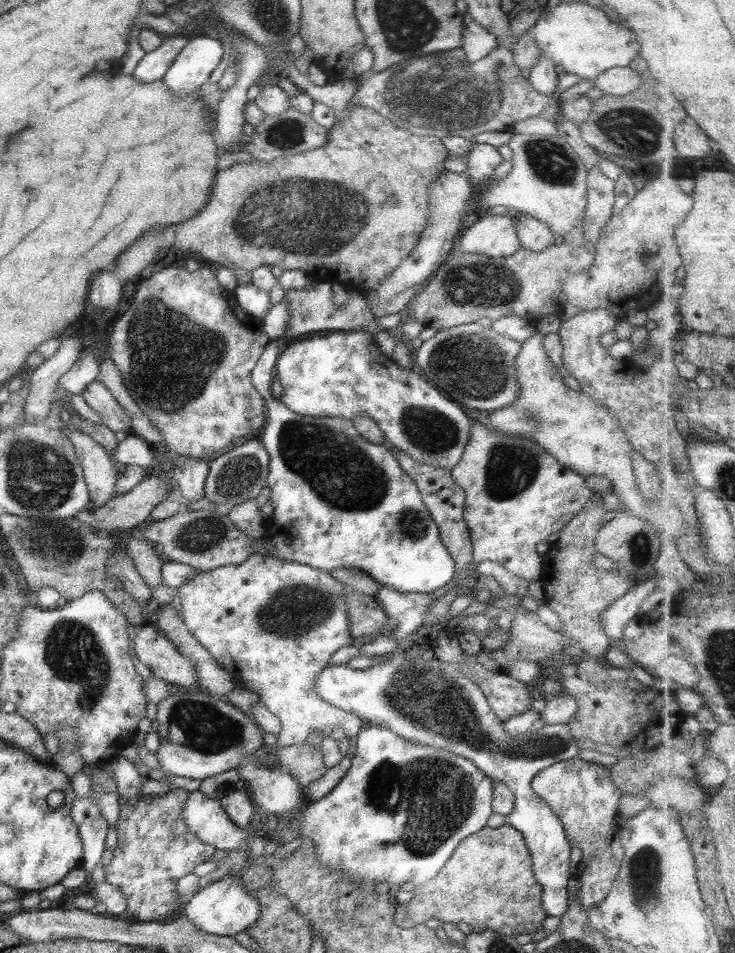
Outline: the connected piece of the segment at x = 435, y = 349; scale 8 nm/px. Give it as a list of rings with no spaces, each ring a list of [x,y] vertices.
[[[477,322],[462,324],[437,331],[433,337],[423,341],[419,348],[413,350],[413,367],[427,381],[427,384],[434,386],[443,396],[457,405],[461,404],[473,410],[492,411],[509,404],[516,395],[515,358],[519,347],[520,343],[505,338],[490,328],[483,328]]]

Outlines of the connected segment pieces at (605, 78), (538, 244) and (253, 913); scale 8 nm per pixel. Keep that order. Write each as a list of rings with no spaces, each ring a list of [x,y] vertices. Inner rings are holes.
[[[639,64],[613,67],[597,74],[593,85],[603,95],[621,96],[634,91],[642,83],[643,76],[643,68]]]
[[[513,214],[519,247],[530,252],[541,252],[555,243],[551,231],[543,223],[521,214]]]
[[[240,876],[214,880],[200,888],[182,906],[180,915],[185,917],[198,931],[215,936],[231,936],[249,928],[259,914],[259,903],[242,887]]]

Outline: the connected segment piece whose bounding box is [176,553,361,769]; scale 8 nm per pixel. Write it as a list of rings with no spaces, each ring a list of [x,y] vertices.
[[[251,553],[241,564],[223,565],[222,567],[212,568],[208,571],[198,571],[198,573],[191,579],[186,580],[181,586],[178,586],[176,595],[179,596],[179,606],[181,606],[181,614],[185,628],[193,635],[196,642],[199,643],[208,653],[217,661],[219,666],[226,670],[232,682],[239,684],[243,689],[249,690],[257,694],[258,702],[269,713],[273,714],[281,724],[280,732],[277,734],[276,748],[281,749],[285,746],[299,745],[304,742],[305,738],[313,732],[321,736],[320,753],[325,769],[329,769],[339,761],[341,761],[341,754],[337,750],[337,742],[331,739],[330,734],[335,728],[343,730],[345,737],[353,739],[361,730],[361,720],[357,716],[351,715],[347,712],[334,708],[333,706],[323,703],[315,693],[313,693],[312,682],[319,674],[320,670],[327,667],[327,661],[335,650],[339,650],[341,646],[351,645],[352,636],[349,630],[348,612],[346,611],[346,600],[342,592],[347,591],[344,584],[337,582],[331,578],[331,575],[322,570],[311,568],[310,566],[297,564],[295,562],[287,562],[286,560],[277,560],[274,556],[268,554]]]

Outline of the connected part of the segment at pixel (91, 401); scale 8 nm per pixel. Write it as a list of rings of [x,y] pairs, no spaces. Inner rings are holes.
[[[95,381],[90,382],[80,395],[87,406],[97,414],[101,425],[115,434],[116,432],[132,434],[129,416],[102,384]]]

